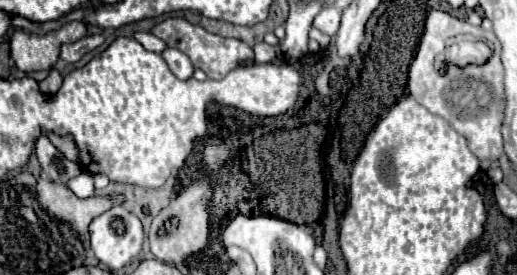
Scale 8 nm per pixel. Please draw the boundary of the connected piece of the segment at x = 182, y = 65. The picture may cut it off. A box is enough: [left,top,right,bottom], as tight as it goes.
[162,49,192,79]

